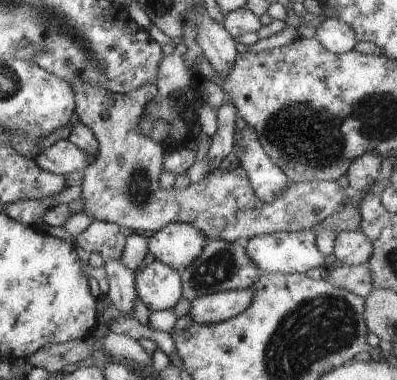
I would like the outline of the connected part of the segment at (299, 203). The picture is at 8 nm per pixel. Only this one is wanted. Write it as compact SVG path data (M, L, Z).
M81 78L69 82L76 100L76 113L84 126L87 126L95 136L98 143L98 154L95 162L85 171L85 177L81 182L81 199L85 202L83 212L94 220L114 223L126 233L156 232L172 223L187 223L195 226L201 234L205 234L207 240L225 240L225 242L237 242L240 238L254 238L265 236L275 232L301 231L311 229L323 222L328 216L335 215L339 206L346 206L351 194L339 186L336 181L312 181L291 182L283 194L279 194L273 202L262 202L255 196L255 190L251 188L249 178L245 170L239 165L234 170L216 169L199 182L193 182L183 190L171 186L163 188L160 184L160 176L163 171L163 156L165 145L151 140L139 130L139 118L144 115L144 107L147 102L158 95L155 85L145 82L137 90L130 94L114 94L105 90L103 86L94 86L89 82L83 82Z

